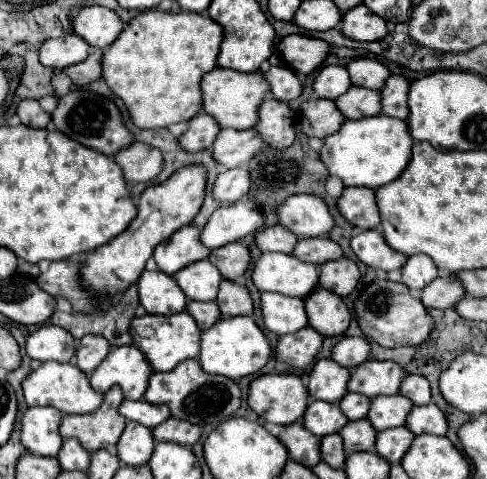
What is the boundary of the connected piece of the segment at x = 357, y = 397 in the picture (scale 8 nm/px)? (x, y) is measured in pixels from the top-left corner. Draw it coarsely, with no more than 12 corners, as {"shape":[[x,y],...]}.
{"shape":[[348,392],[340,400],[342,412],[350,420],[362,420],[368,414],[364,394]]}

